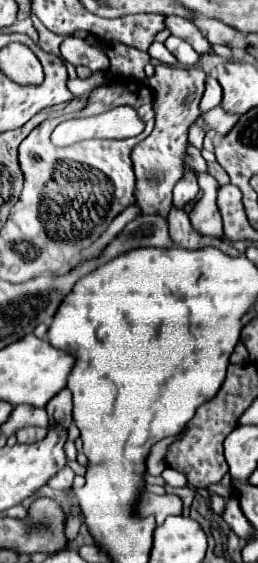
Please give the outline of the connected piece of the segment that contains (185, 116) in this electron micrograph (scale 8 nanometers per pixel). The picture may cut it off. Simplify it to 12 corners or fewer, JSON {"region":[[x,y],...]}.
{"region":[[155,65],[155,129],[131,153],[135,205],[167,217],[205,73]]}

